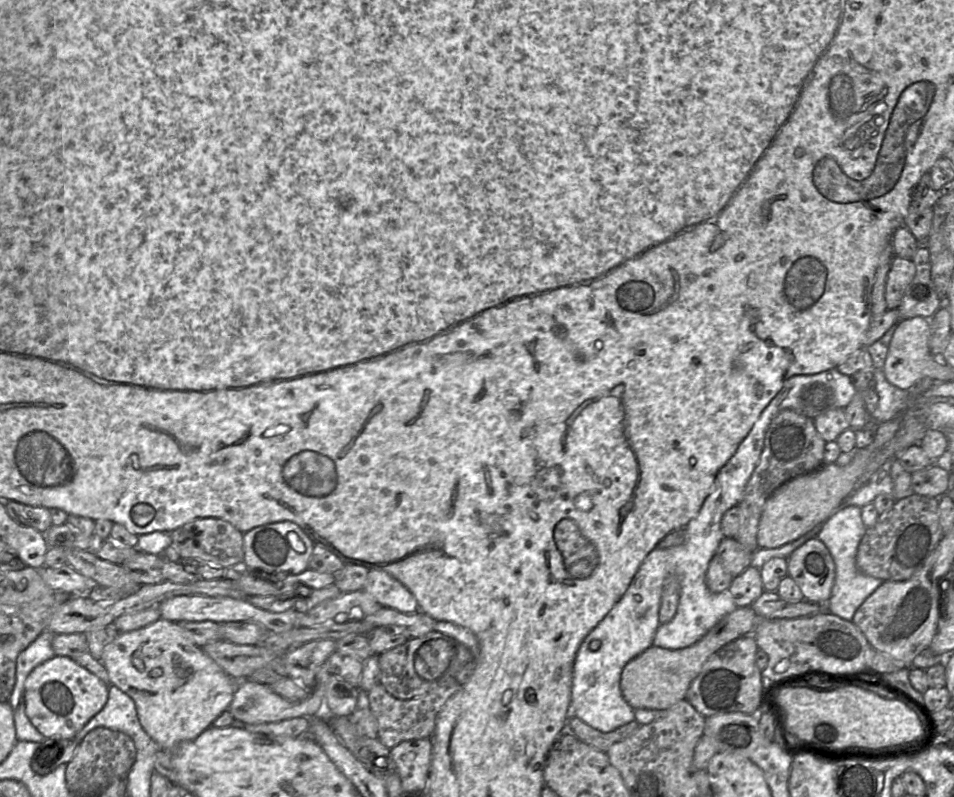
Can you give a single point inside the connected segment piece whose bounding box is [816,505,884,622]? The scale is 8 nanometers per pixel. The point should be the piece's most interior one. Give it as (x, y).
(842, 532)

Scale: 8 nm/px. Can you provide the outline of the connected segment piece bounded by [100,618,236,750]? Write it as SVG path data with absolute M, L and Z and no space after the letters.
M163 618L145 627L119 633L104 647L100 661L108 672L110 685L117 686L133 699L143 729L163 750L193 740L212 726L213 721L229 708L236 690L234 678L189 640L179 623Z

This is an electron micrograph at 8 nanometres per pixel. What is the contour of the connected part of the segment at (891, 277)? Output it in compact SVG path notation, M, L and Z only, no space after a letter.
M894 256L886 280L885 300L887 310L897 309L914 279L916 266L910 259Z

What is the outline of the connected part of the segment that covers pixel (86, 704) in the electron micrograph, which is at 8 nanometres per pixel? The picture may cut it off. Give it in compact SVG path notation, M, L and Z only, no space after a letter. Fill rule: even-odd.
M55 655L35 667L25 681L25 712L45 738L72 739L100 712L108 700L109 685L67 656Z

